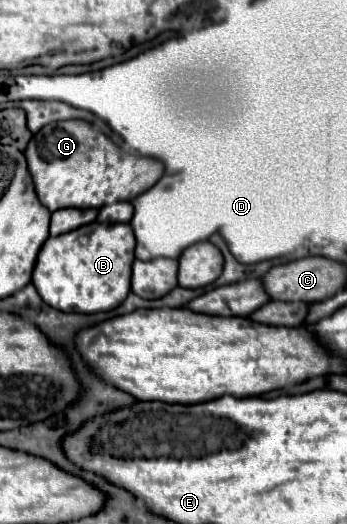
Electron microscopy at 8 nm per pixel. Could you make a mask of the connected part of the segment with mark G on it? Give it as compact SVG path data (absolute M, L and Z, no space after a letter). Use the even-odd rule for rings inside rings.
M81 119L55 121L39 129L29 141L25 157L33 175L35 191L49 211L63 207L99 209L97 203L109 205L117 201L133 201L139 193L153 187L165 171L163 163L157 159L123 153L93 123Z

